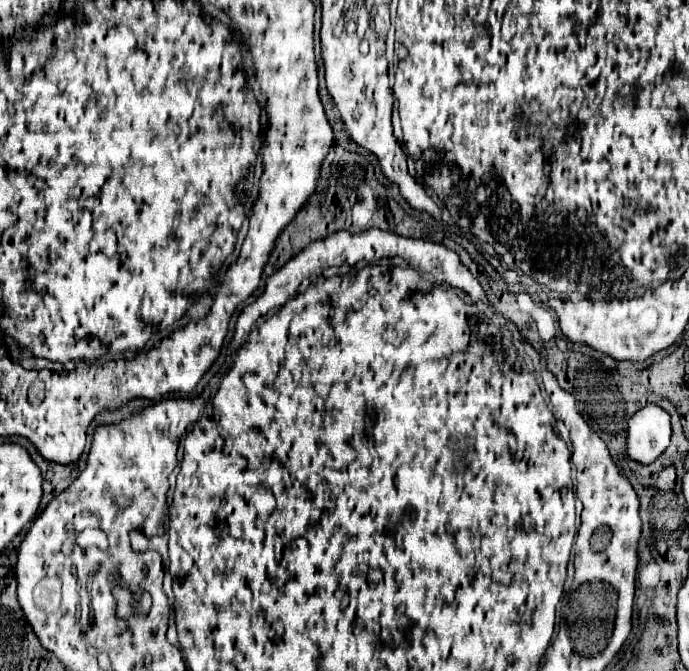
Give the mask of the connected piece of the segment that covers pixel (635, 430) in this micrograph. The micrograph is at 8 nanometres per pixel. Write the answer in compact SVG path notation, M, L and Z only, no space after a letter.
M646 405L628 421L628 455L640 463L656 461L670 445L670 413L660 405Z

